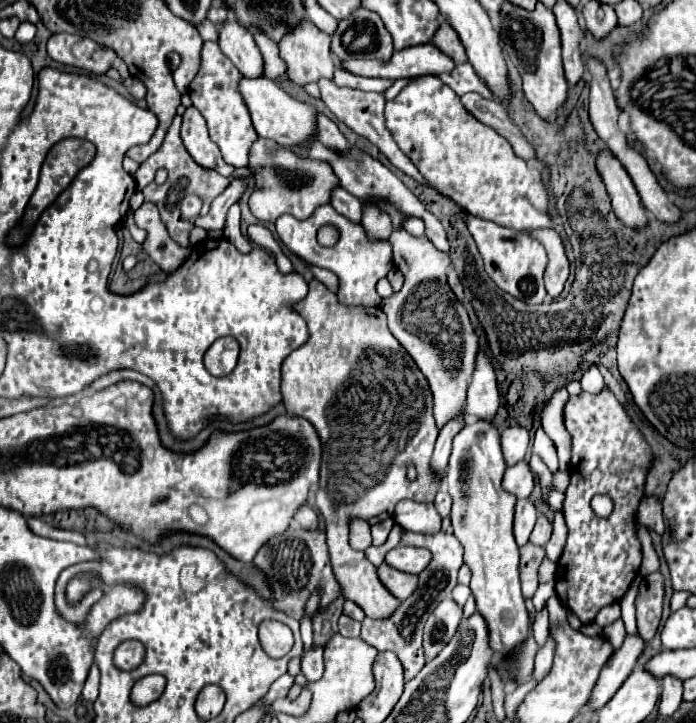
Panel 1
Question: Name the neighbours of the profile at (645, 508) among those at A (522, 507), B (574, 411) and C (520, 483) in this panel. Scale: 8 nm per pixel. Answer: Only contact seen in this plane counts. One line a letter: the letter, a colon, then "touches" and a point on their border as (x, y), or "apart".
A: apart
B: touches (638, 506)
C: apart

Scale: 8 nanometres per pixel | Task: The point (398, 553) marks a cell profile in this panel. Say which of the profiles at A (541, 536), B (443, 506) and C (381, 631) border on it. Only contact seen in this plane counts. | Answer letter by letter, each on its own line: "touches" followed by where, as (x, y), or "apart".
A: apart
B: apart
C: touches (422, 547)

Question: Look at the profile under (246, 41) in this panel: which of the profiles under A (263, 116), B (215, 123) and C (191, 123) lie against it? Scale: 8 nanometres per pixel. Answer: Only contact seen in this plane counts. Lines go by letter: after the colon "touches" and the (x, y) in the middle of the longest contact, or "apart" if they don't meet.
A: touches (252, 77)
B: touches (229, 59)
C: apart

